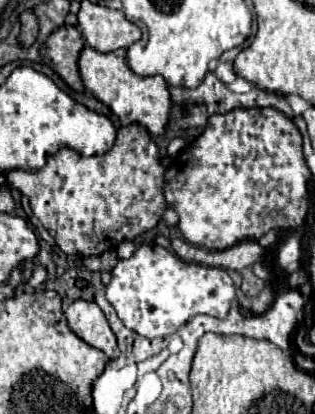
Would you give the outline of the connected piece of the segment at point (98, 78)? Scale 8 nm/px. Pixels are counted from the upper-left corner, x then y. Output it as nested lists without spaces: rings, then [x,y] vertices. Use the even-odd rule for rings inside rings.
[[[85,46],[79,54],[79,74],[85,90],[89,90],[99,102],[111,108],[111,112],[121,120],[123,126],[129,124],[141,124],[145,126],[153,136],[163,134],[165,124],[169,120],[169,92],[167,84],[161,76],[137,76],[125,62],[125,50],[113,50],[113,52],[97,52],[89,46]]]

